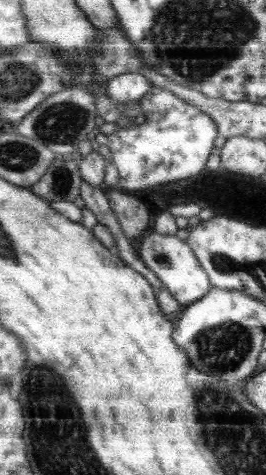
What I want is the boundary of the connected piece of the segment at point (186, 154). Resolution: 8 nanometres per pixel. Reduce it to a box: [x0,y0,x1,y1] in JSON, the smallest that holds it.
[95,84,219,195]

